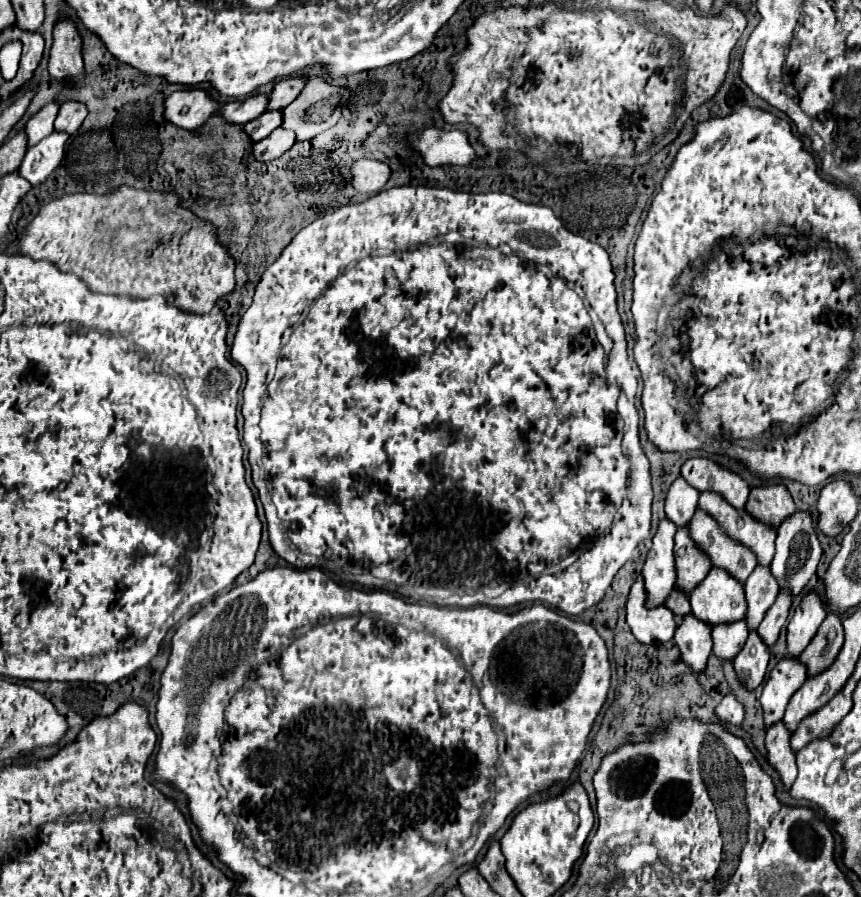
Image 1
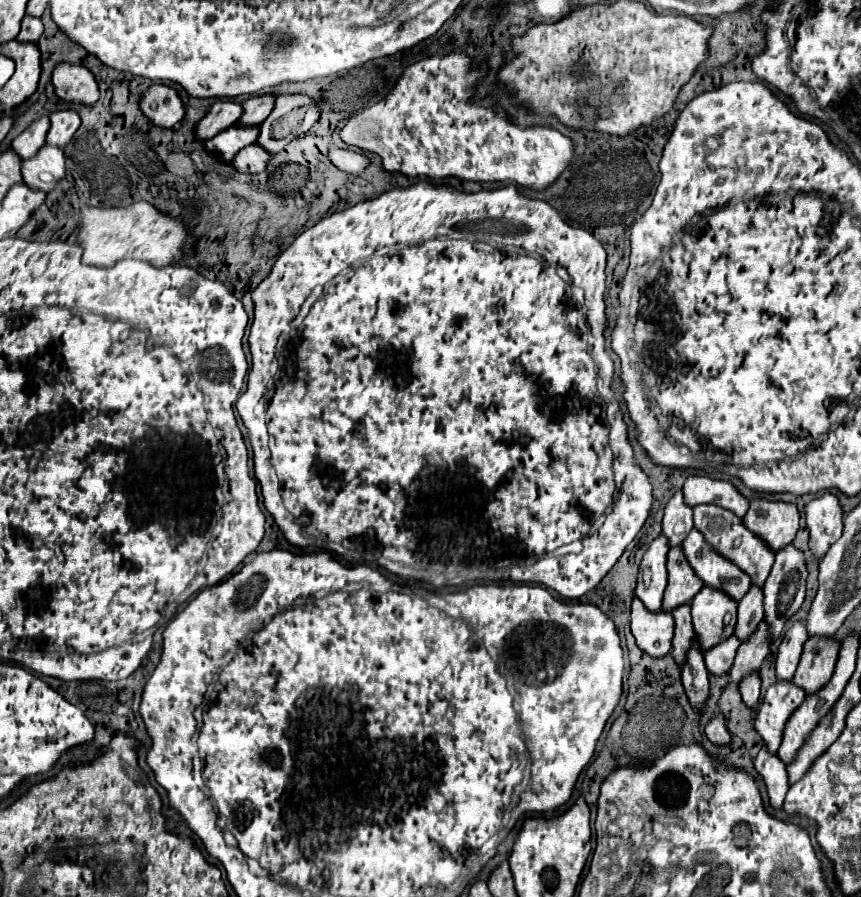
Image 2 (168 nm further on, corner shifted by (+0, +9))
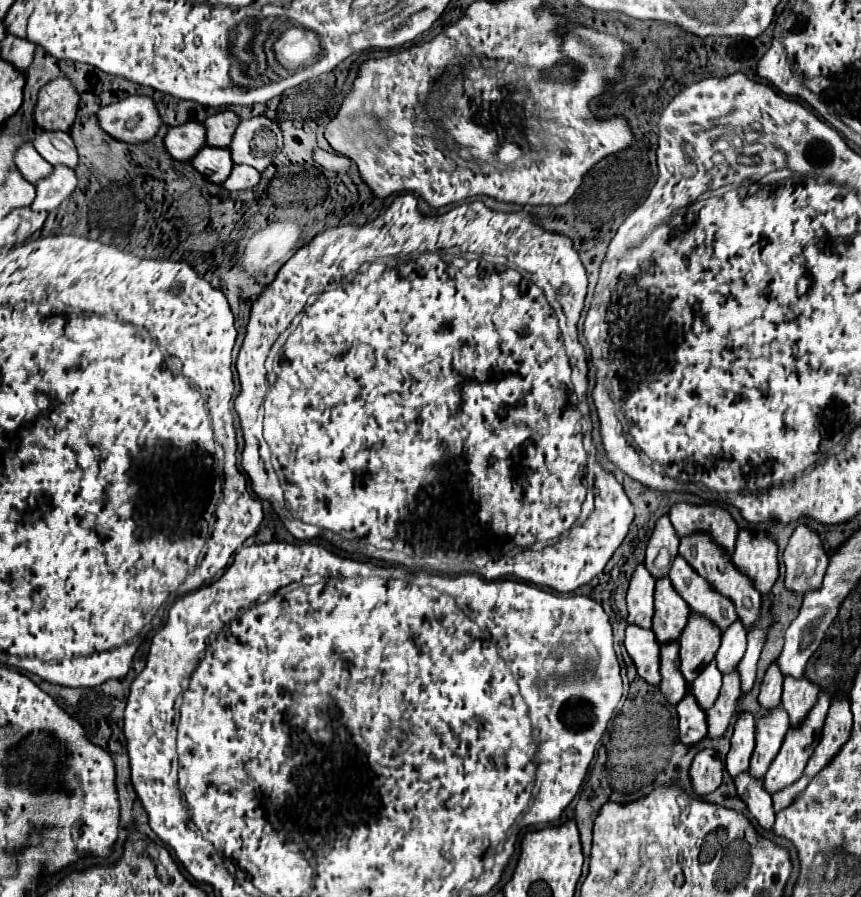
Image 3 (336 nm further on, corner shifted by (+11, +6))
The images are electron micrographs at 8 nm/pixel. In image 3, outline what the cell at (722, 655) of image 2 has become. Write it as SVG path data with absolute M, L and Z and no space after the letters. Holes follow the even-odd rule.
M711 662L707 668L701 670L697 680L691 684L691 692L699 704L701 710L709 710L721 690L721 672L717 670L715 662Z

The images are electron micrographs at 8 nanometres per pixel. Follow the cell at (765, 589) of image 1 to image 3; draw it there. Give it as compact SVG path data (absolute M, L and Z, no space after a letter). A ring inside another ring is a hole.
M735 622L723 634L721 648L715 656L715 662L717 662L717 668L721 670L721 674L731 674L737 668L737 664L741 662L741 658L745 654L745 646L747 646L745 628L741 626L741 622Z

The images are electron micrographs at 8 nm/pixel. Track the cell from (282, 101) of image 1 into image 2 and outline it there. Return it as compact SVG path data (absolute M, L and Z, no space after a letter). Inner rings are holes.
M264 93L264 95L256 95L250 97L242 103L244 107L244 115L240 117L240 121L244 123L262 123L274 109L276 103L276 93Z

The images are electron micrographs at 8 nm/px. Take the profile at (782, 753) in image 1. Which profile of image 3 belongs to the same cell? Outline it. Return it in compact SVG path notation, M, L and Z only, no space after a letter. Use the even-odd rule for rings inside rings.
M745 772L737 776L735 788L739 798L747 804L747 810L751 812L751 816L759 822L759 826L763 830L771 830L775 822L775 812L773 812L771 796L765 794L763 782L757 782L753 776L749 776L749 772Z

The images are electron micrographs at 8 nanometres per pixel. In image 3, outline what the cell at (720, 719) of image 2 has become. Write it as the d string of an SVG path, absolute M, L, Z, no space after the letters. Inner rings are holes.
M701 750L691 764L689 776L691 776L691 784L697 796L707 796L715 792L723 776L723 766L721 766L721 760L717 758L717 752Z

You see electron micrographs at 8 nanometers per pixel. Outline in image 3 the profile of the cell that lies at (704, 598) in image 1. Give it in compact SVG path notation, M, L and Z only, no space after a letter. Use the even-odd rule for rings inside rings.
M689 616L689 624L685 626L679 638L679 658L681 658L681 674L691 684L701 668L713 662L721 642L721 632L715 626L709 626L705 618Z

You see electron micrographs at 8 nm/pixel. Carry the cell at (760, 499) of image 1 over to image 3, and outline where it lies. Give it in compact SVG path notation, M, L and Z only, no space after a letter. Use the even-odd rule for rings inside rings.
M741 530L731 562L741 574L751 580L759 594L765 596L771 592L771 586L779 576L779 562L777 544L769 536Z

